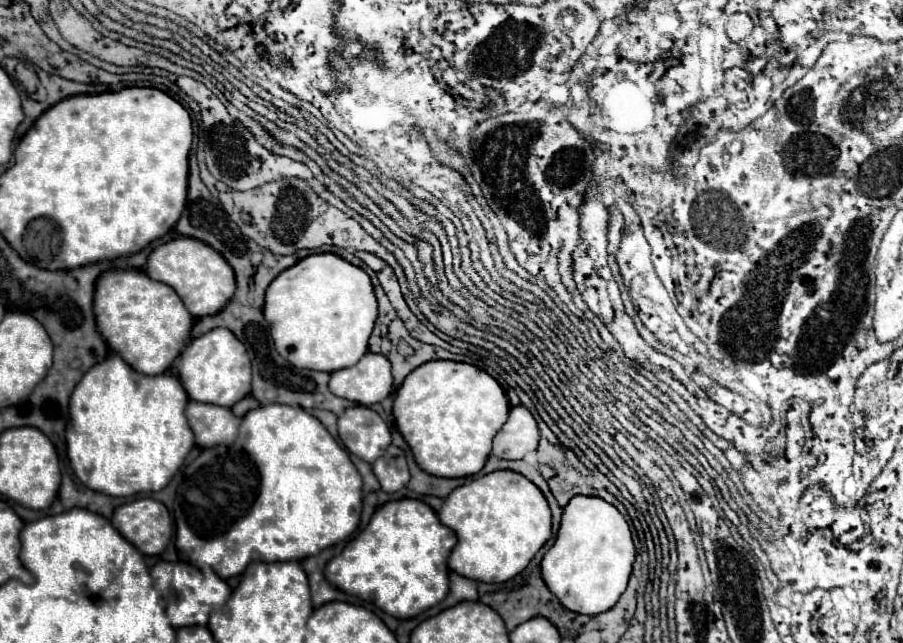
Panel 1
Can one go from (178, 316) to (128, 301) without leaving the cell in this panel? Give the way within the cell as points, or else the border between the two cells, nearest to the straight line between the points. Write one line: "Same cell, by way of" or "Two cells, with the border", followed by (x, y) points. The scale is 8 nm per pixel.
Same cell, by way of (152, 307)

